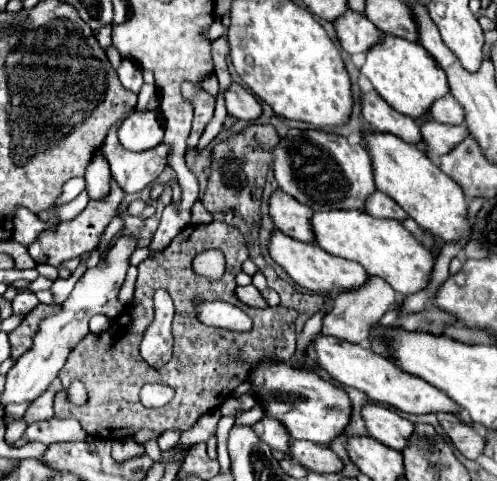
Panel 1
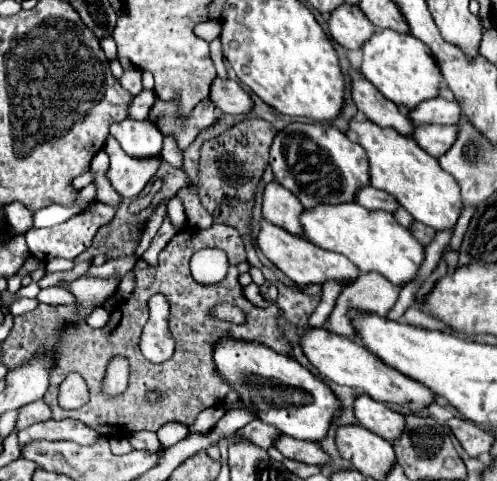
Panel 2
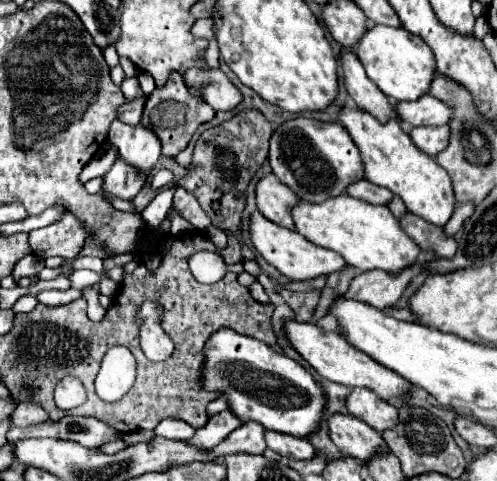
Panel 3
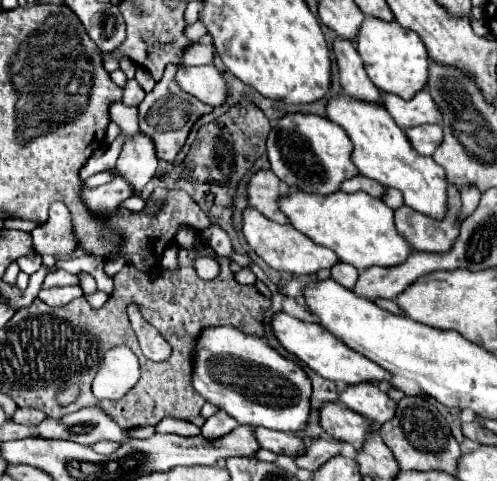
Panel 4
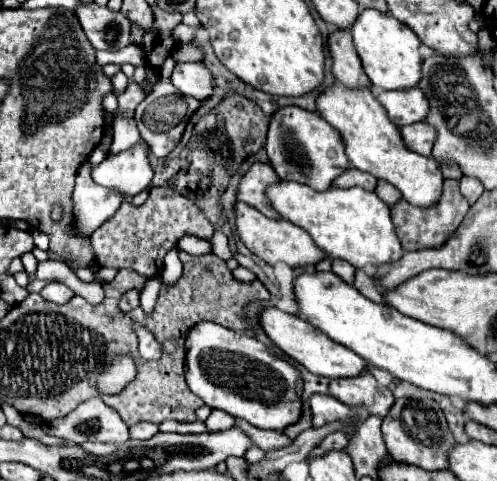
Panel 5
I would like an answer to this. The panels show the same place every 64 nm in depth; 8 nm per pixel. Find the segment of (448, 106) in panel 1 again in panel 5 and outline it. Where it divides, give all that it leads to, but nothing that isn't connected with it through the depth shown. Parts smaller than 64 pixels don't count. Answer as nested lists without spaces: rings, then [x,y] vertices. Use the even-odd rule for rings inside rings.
[[[408,88],[408,92],[380,92],[378,102],[386,108],[388,118],[396,126],[422,122],[428,112],[428,102],[420,88]]]

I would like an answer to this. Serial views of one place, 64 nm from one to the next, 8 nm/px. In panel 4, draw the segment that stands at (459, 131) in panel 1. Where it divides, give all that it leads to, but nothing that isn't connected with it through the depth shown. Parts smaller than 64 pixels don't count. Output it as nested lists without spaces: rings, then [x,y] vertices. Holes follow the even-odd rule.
[[[422,124],[408,128],[406,136],[416,152],[422,156],[432,156],[436,146],[442,142],[442,128],[438,124]]]

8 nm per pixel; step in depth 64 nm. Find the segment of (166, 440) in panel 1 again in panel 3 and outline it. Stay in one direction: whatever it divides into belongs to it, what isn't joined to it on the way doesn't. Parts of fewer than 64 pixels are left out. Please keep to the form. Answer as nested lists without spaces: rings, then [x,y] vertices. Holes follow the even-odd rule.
[[[171,418],[162,420],[162,422],[154,428],[154,432],[156,432],[158,436],[172,438],[172,440],[190,440],[190,438],[196,434],[196,430],[194,430],[190,424],[184,424],[182,420]]]

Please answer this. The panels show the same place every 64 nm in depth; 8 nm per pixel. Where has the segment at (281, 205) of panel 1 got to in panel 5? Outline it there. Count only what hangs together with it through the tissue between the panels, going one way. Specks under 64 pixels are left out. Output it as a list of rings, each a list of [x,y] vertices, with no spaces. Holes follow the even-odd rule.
[[[254,162],[248,172],[240,178],[240,184],[238,184],[238,192],[236,192],[236,198],[254,206],[256,210],[260,210],[262,214],[270,216],[270,218],[280,218],[280,214],[270,206],[268,198],[264,196],[264,190],[268,184],[276,182],[276,172],[270,164],[264,164],[264,162]]]

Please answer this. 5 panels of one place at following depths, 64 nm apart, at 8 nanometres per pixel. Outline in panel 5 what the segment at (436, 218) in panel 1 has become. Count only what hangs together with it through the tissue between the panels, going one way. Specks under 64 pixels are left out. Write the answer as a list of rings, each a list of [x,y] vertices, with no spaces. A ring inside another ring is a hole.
[[[334,82],[330,88],[322,90],[316,96],[316,112],[328,124],[332,124],[334,130],[340,132],[344,152],[354,168],[394,184],[402,192],[402,196],[414,206],[426,208],[436,204],[436,200],[442,194],[442,182],[444,182],[438,162],[428,156],[410,152],[404,146],[404,142],[400,140],[398,126],[388,120],[384,106],[378,104],[370,86],[348,88],[340,82]]]

